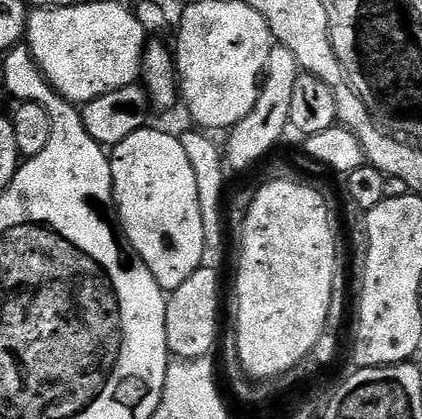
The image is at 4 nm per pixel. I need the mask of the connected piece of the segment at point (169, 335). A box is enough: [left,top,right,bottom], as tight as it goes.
[166,267,220,361]

